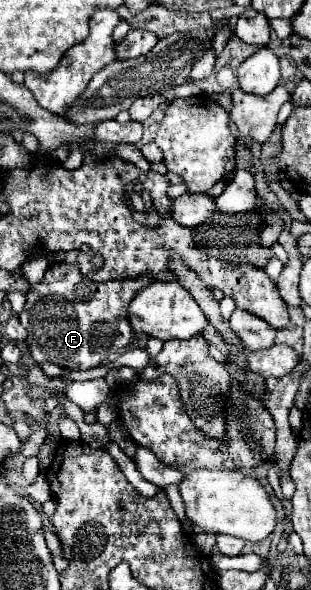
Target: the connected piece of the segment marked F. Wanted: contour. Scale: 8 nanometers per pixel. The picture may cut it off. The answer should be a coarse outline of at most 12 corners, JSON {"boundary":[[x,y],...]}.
{"boundary":[[51,266],[19,322],[37,364],[87,370],[135,332],[151,278],[95,284]]}

